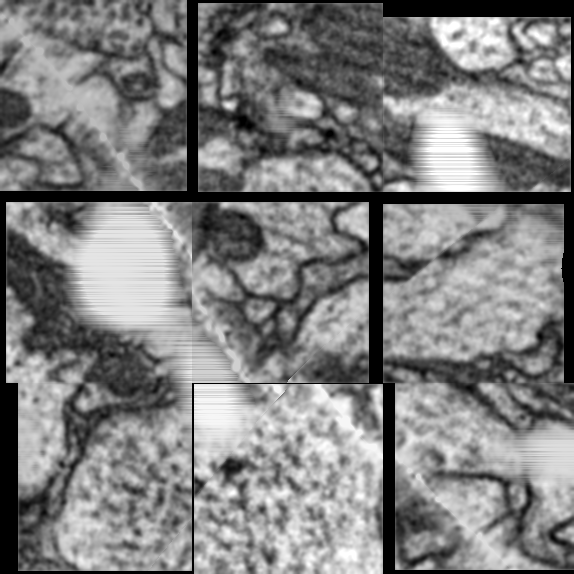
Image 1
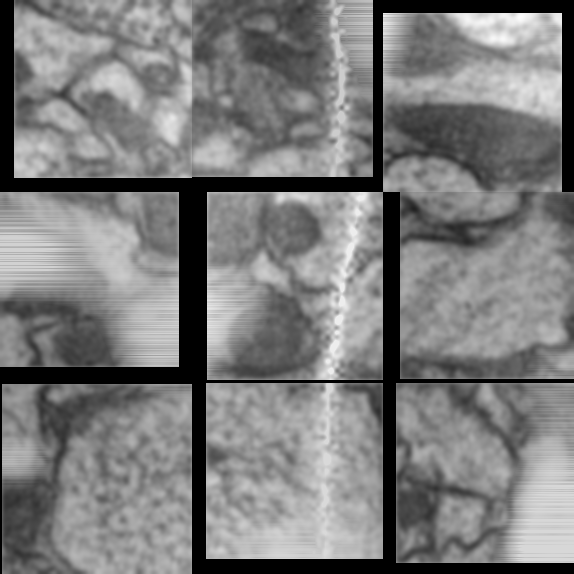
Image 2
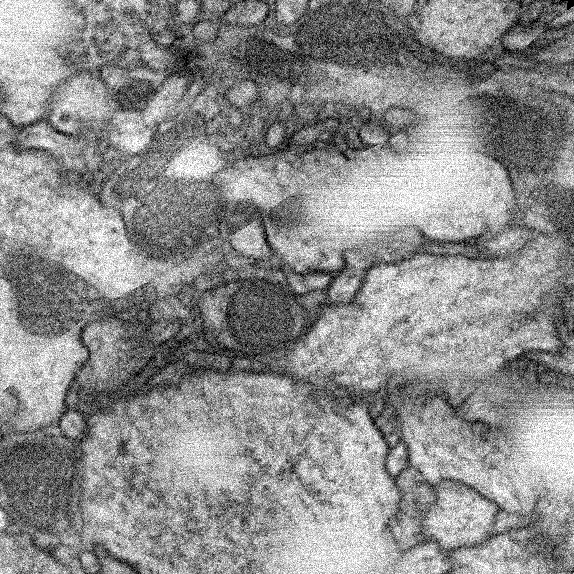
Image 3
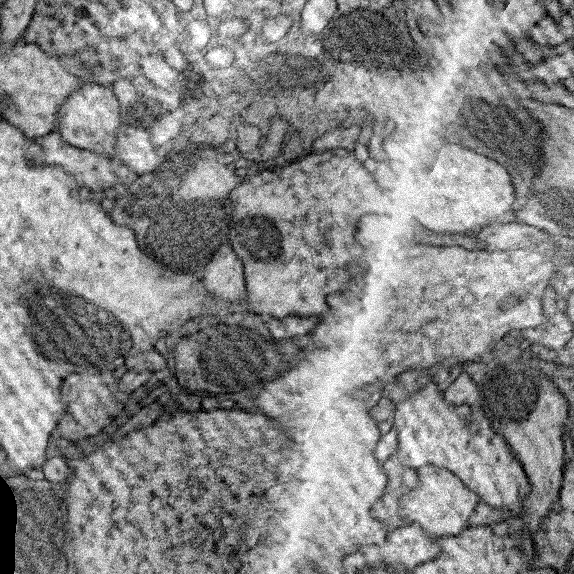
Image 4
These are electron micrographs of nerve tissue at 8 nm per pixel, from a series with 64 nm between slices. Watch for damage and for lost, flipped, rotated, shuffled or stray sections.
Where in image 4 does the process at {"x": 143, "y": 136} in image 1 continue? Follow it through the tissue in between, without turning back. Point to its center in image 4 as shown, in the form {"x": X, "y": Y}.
{"x": 133, "y": 150}

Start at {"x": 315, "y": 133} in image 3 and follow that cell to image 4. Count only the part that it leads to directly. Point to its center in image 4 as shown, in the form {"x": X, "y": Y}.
{"x": 346, "y": 137}

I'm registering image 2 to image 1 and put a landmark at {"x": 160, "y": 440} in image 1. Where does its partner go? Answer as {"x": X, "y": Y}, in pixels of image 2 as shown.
{"x": 138, "y": 428}

